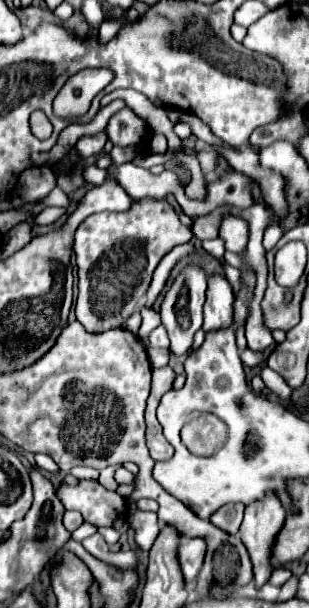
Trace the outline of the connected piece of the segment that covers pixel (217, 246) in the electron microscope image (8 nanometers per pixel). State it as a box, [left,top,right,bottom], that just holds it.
[202,239,224,261]

